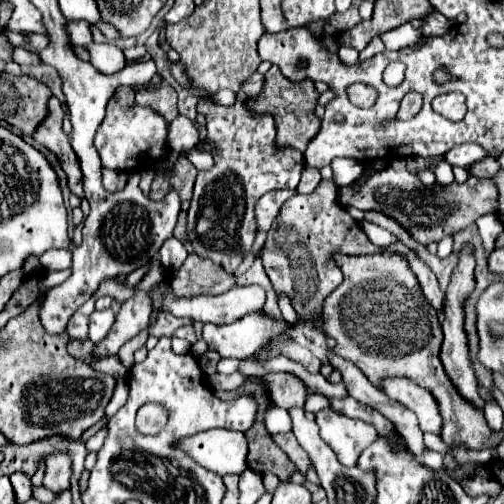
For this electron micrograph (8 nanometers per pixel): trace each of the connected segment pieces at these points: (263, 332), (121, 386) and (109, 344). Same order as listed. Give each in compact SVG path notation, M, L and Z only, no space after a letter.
M263 312L247 314L233 324L205 324L203 340L211 350L219 352L223 358L249 358L273 340L273 334L283 332L285 322L267 318Z
M121 378L121 380L117 380L113 398L111 398L111 402L107 404L107 408L105 408L105 414L107 414L107 416L113 416L113 414L125 404L125 400L127 400L127 380Z
M159 260L151 264L149 274L137 284L135 298L131 298L131 302L125 302L121 306L121 310L117 312L117 320L107 332L107 336L95 344L91 352L93 360L117 354L125 342L129 342L133 336L137 336L141 330L147 328L151 316L151 298L147 298L147 290L151 290L155 282L169 282L169 272L161 268Z

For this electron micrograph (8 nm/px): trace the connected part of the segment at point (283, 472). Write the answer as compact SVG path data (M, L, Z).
M255 420L255 424L245 432L245 436L249 440L249 468L261 474L271 470L275 476L281 478L281 482L287 482L297 468L291 464L287 454L283 454L283 450L275 446L271 434L263 426L263 420Z

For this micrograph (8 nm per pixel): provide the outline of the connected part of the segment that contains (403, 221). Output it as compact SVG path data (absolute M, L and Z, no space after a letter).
M395 158L393 162L389 162L387 170L381 170L379 174L375 174L375 178L371 178L371 182L367 182L367 186L363 186L363 190L359 190L359 198L355 198L353 206L359 210L377 210L383 212L391 218L395 218L419 244L427 246L429 242L441 242L441 238L445 236L455 236L459 230L475 224L475 220L483 214L495 214L499 210L499 192L497 186L491 180L477 180L477 178L469 178L465 184L453 182L451 186L441 186L439 182L435 182L433 186L425 186L421 184L419 178L413 178L413 174L407 170L405 166L405 158Z

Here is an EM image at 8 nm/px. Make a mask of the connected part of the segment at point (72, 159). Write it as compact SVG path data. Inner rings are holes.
M51 96L47 102L47 118L37 126L37 130L33 132L35 142L39 142L41 146L47 146L51 152L57 154L57 158L61 160L61 166L67 174L67 182L69 188L75 196L83 198L83 176L81 176L81 168L79 168L79 160L77 154L71 148L69 136L63 132L63 116L65 110L61 106L61 102Z

